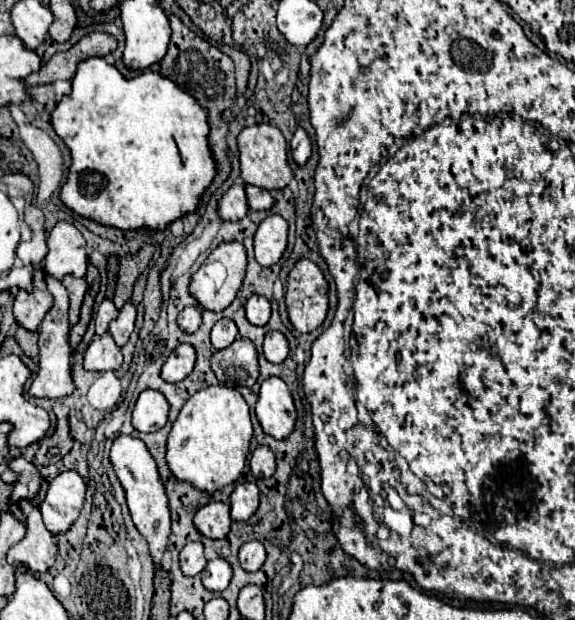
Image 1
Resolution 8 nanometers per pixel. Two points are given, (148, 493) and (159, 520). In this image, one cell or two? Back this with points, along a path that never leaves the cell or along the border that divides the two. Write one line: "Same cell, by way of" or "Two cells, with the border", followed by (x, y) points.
Same cell, by way of (155, 507)

